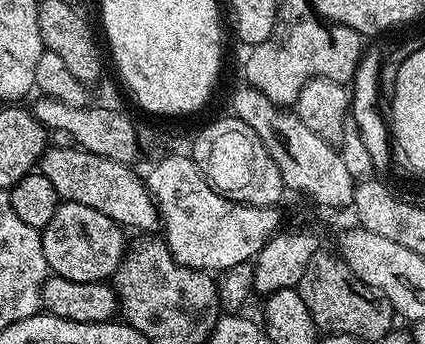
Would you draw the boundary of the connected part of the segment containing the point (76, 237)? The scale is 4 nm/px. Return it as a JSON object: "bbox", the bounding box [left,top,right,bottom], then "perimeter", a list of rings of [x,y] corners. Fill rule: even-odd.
{"bbox":[41,201,129,283],"perimeter":[[[66,201],[60,202],[53,221],[43,227],[41,234],[48,272],[69,281],[102,283],[110,280],[129,246],[123,227],[97,209]]]}

